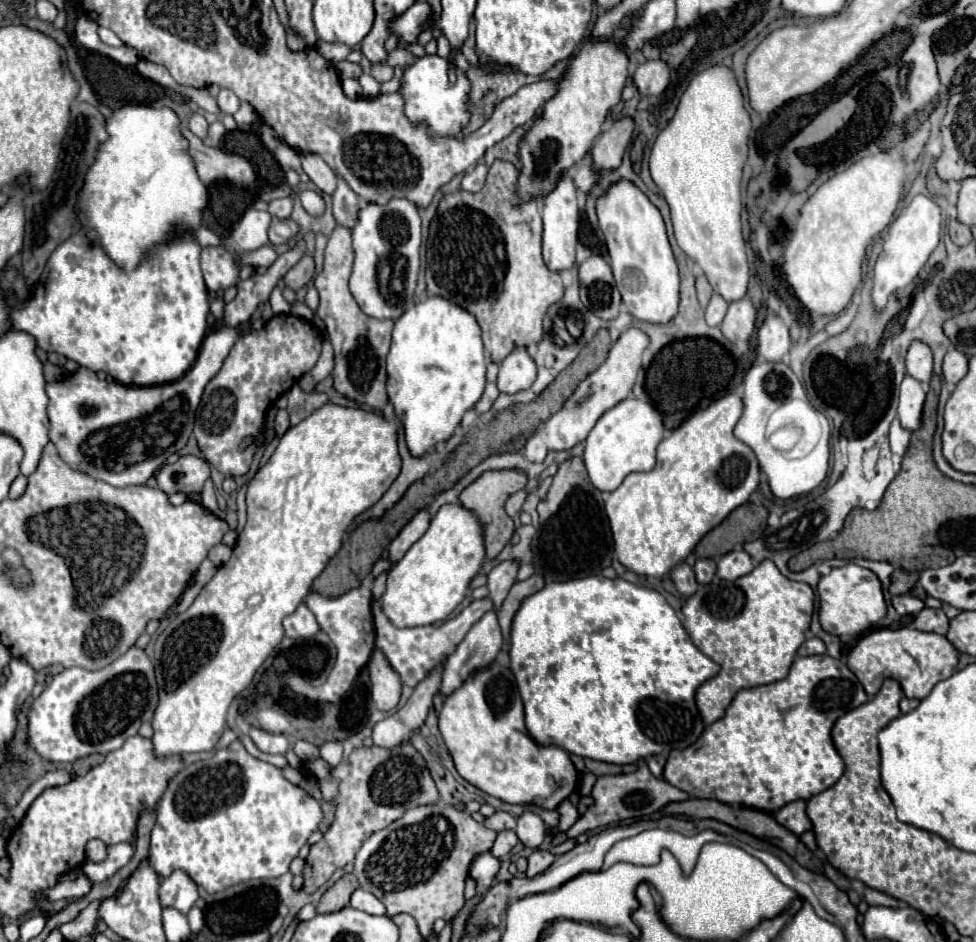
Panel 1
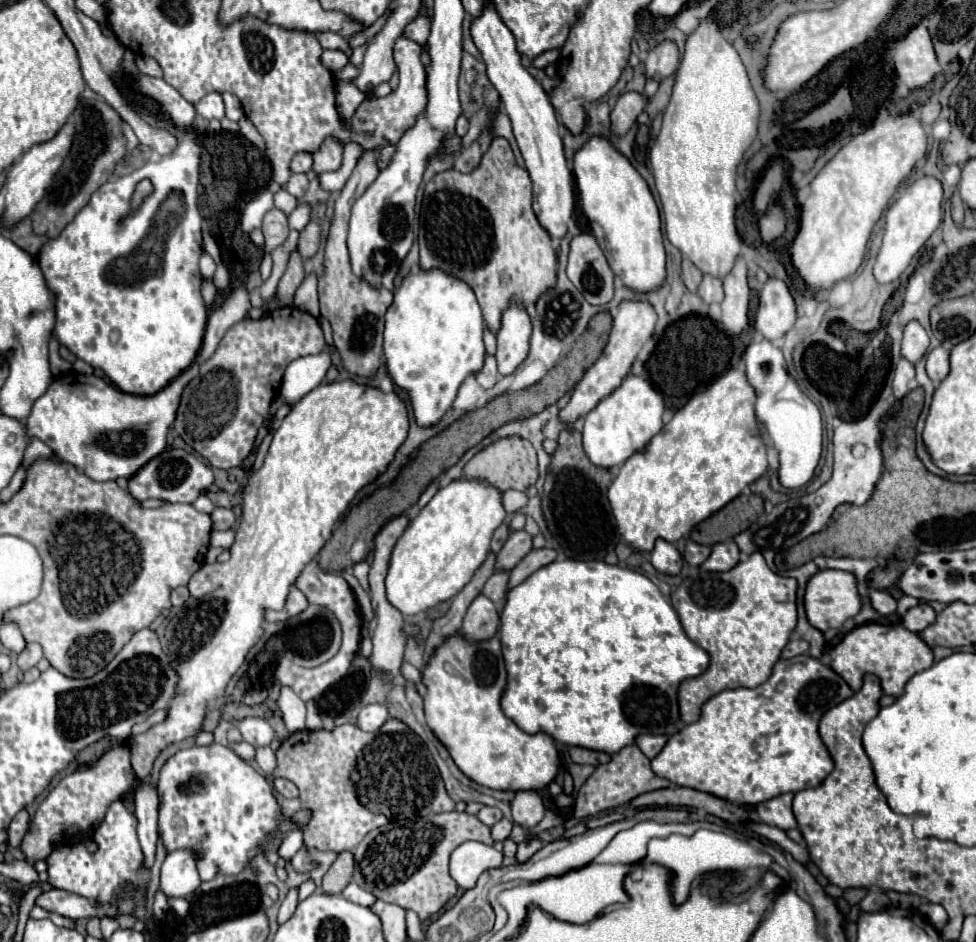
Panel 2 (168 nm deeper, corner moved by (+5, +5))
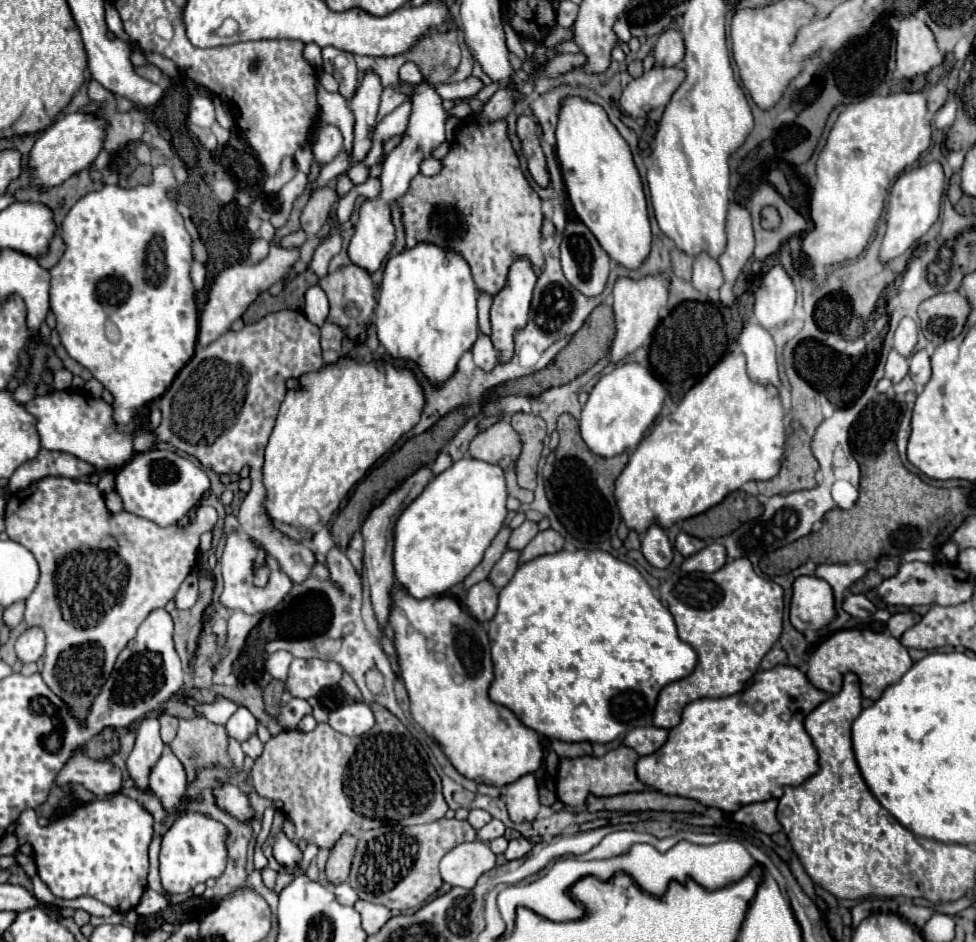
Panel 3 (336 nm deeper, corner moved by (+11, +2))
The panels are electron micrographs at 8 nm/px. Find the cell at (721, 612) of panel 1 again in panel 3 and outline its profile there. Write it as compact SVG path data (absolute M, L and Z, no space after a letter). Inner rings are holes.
M742 557L726 563L716 573L686 573L682 591L682 571L660 585L660 601L676 621L678 637L698 653L698 665L686 679L674 681L660 691L654 725L672 729L680 723L682 709L702 697L728 697L746 687L760 667L762 657L774 647L782 633L784 589L754 573L752 563Z

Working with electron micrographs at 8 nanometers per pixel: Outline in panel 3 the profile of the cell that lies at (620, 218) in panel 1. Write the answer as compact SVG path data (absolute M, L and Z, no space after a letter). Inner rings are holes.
M580 97L564 99L556 141L564 187L576 215L612 261L632 271L638 269L650 255L652 233L644 187L628 143L620 137L600 105L582 101Z

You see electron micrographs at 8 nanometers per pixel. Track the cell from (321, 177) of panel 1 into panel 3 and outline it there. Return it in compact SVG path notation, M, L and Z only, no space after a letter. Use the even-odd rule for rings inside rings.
M318 85L318 109L320 109L320 119L324 123L336 125L342 131L344 137L344 151L350 155L352 153L352 143L354 143L354 113L346 105L346 99L340 93L328 93Z

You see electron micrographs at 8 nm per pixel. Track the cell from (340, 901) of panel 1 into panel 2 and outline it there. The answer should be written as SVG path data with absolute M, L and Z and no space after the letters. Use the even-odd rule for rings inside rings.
M340 852L336 862L330 866L322 880L322 890L326 894L340 894L352 882L352 872L354 872L352 852Z

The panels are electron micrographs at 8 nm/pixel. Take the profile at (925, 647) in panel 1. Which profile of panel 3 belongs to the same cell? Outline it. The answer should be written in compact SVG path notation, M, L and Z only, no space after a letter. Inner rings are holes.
M844 629L816 647L810 657L810 669L806 675L814 687L822 687L826 693L836 695L842 689L844 673L854 671L860 677L862 695L868 699L878 699L882 691L898 683L898 679L902 679L910 667L912 659L908 655L908 649L890 633L876 633L870 629Z

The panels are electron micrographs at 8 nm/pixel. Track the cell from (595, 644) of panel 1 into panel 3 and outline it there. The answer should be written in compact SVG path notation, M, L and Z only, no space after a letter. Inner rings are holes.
M560 551L554 555L542 555L530 563L520 565L516 575L510 579L510 583L500 591L498 611L496 611L494 619L490 621L488 635L490 635L492 661L494 661L494 681L490 685L490 699L494 703L508 707L522 721L524 727L528 727L544 737L566 741L566 743L588 741L588 743L604 745L636 727L650 727L656 699L658 699L658 693L662 691L662 687L666 687L672 681L688 677L698 663L696 651L678 637L670 611L654 597L650 585L640 575L640 571L624 561L614 559L610 553L604 553L604 551L574 551L574 553Z

